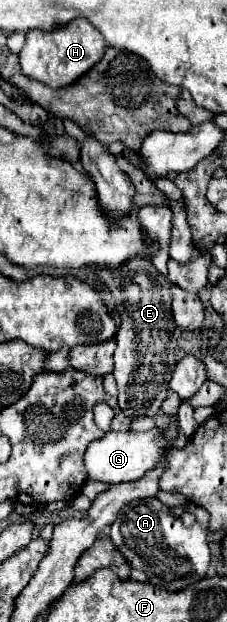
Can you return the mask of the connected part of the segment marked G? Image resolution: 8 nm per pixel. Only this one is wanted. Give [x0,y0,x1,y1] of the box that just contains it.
[84,427,168,485]

